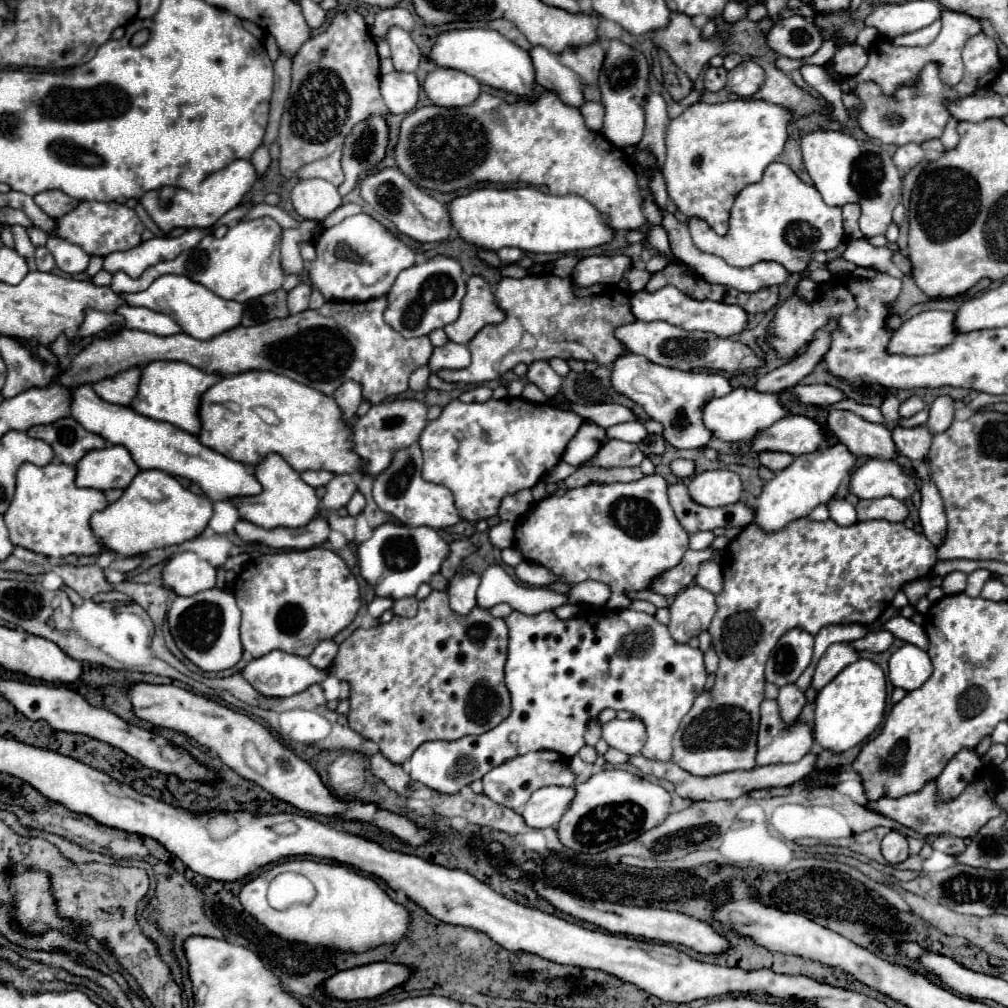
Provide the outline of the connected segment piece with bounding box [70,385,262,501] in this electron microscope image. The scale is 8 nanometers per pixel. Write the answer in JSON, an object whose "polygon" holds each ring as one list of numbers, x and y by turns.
{"polygon":[[90,385,72,387,70,395,70,415,90,433,104,437,112,445,124,445,140,469,158,469,174,477,190,479,214,501,228,501,230,497,256,495,262,491,254,473,250,473,246,465,204,447,196,435,190,435,170,423,138,415,130,407,108,403,100,399]]}

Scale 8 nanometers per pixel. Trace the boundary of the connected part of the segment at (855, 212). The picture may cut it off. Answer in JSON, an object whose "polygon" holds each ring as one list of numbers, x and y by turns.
{"polygon":[[846,203,842,207,844,213,844,229,850,239,862,239,864,235,858,229,858,219,860,219,860,205,858,203]]}

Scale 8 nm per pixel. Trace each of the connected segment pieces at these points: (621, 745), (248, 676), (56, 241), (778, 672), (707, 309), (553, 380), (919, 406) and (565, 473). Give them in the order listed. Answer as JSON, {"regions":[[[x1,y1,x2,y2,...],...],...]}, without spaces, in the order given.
{"regions":[[[612,719,610,723,602,725,602,739,618,751,636,755,646,743,646,727,636,719]],[[272,651,260,659,252,659,244,667,242,675,258,693,262,693,266,697,292,697,296,693,306,691,314,683,322,683,330,675,330,667,328,669,316,669,304,657,296,657,296,655,290,655,284,651]],[[50,237,46,247,54,255,58,269,62,269,64,273,76,275,86,271,90,255,84,249,80,249,80,245,74,245,62,237]],[[790,629,770,653,766,663,766,681,784,687,796,683,802,671,810,665,814,651,814,637,802,629]],[[664,287,656,293,646,293,646,291,632,293,630,305,638,321,666,321,686,331,708,331,718,337,732,337,740,333,748,321,746,311,738,305,726,305,726,303,714,303,714,301,692,301,688,295,680,293,676,287]],[[534,361,530,367,528,367,528,373,526,373,526,379,530,383,534,383,536,387,542,389,542,393,552,399,558,391,560,391,560,385,562,385,562,377,546,363,546,361]],[[910,397,908,401,904,401,900,405,900,417,904,419,910,419,912,415,916,415,918,411,922,411,926,407,926,403,920,399,920,397]],[[560,461,556,465,556,469,552,469,552,473,548,473,544,477,544,483,558,483,558,481,564,481,566,477,570,477,572,473,576,473,580,467,572,467,572,465,566,465,564,461]]]}

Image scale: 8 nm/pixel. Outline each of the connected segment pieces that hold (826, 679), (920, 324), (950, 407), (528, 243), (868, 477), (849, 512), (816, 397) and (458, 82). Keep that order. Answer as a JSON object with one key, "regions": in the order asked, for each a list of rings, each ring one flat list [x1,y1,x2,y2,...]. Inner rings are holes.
{"regions":[[[834,643,828,647,828,651,820,657,810,687,814,691,820,691,824,685,828,685,844,667,848,667,850,663,854,663,858,659,858,653,852,653,852,649,848,649,848,643]],[[924,311,900,325,890,337,890,355,928,355,944,349,956,337,954,313]],[[938,397,928,409,930,409,930,417,926,421,928,431,932,435,944,433,954,419,954,401,950,397]],[[536,187,472,189,448,203,448,215,452,229,462,241,492,251,518,247,524,253,568,253,598,247,612,239,612,229,604,215,600,215,586,199,578,195,550,195]],[[868,459,860,467,856,467,848,475,844,487,858,499,880,499,890,495,902,501,908,499,918,489,916,481,904,477,896,461,880,461,880,459]],[[832,499,828,503,830,509,830,517,838,523,838,525,854,525,856,519,856,509,846,501,846,499]],[[792,385,786,389,798,401,806,405,832,405,844,399,844,393,830,385]],[[436,67,428,73,424,91,434,105,456,109,472,105,480,97,480,83,462,71]]]}

